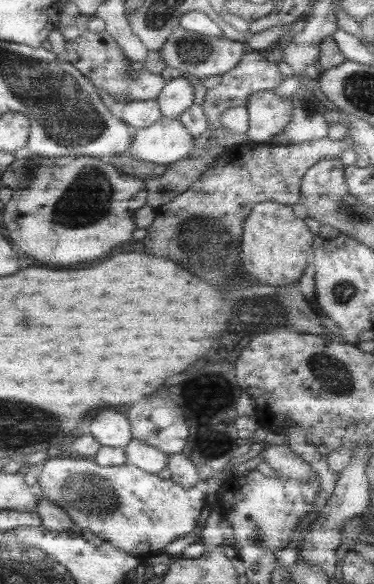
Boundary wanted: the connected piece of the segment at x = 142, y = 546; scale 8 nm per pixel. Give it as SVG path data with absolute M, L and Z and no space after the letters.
M58 457L54 460L48 460L43 463L41 473L37 477L38 486L35 488L37 493L43 494L46 500L53 502L63 508L72 517L73 524L80 527L80 529L87 529L96 537L99 537L103 542L108 542L120 550L126 551L128 554L136 555L138 558L144 560L149 556L154 556L162 552L164 546L169 542L176 541L176 538L184 537L184 534L191 533L195 530L196 519L198 514L202 512L202 508L207 505L205 500L205 493L208 492L204 482L198 482L190 488L180 486L178 483L170 482L170 480L162 480L160 474L152 474L148 471L142 470L138 466L124 464L122 466L100 466L92 458L76 458L76 457Z

